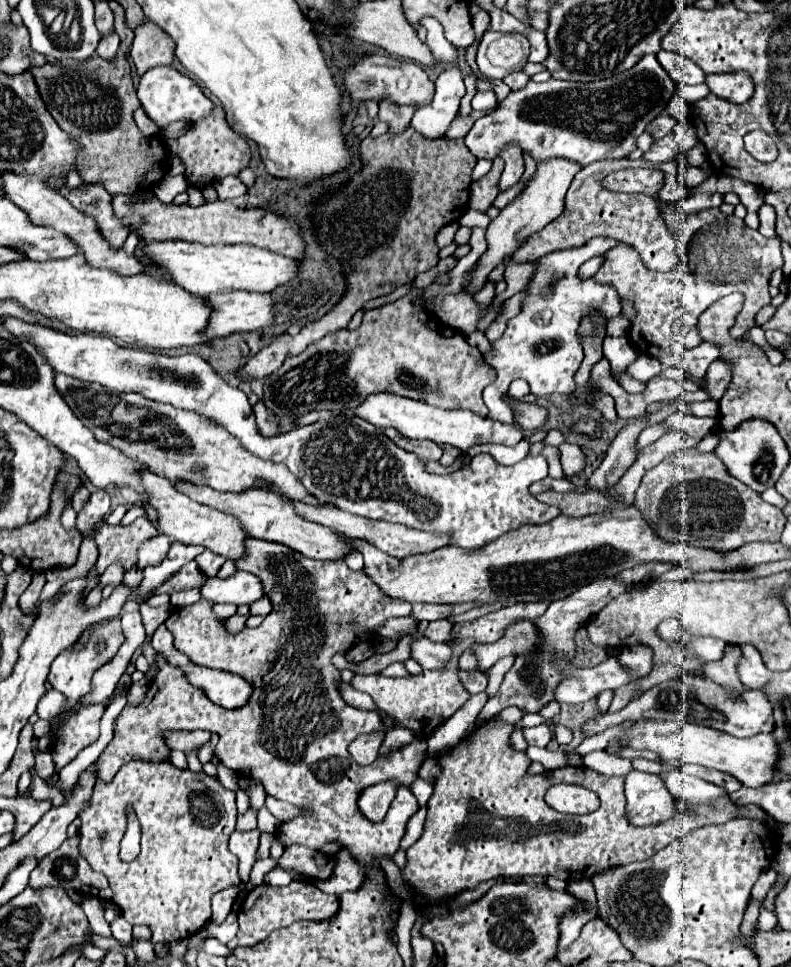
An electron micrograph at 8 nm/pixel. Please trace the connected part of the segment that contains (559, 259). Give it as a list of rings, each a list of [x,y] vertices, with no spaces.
[[[597,236],[597,238],[595,238],[595,240],[589,240],[589,242],[587,242],[587,244],[583,244],[583,246],[579,246],[579,248],[571,248],[571,250],[561,250],[561,252],[553,252],[553,254],[547,254],[547,256],[543,256],[543,258],[541,258],[541,260],[539,260],[539,268],[537,268],[537,272],[535,272],[535,276],[533,276],[533,280],[531,280],[531,284],[529,284],[529,286],[527,286],[527,292],[529,292],[529,296],[527,296],[527,302],[525,302],[525,306],[523,306],[523,310],[521,310],[521,312],[519,312],[519,314],[517,314],[517,316],[515,316],[515,318],[511,318],[511,320],[509,320],[509,324],[507,324],[507,328],[505,328],[505,334],[503,334],[503,336],[501,336],[501,338],[499,338],[499,340],[497,340],[497,342],[493,342],[493,346],[495,346],[495,350],[493,350],[493,352],[491,352],[491,354],[489,354],[489,356],[485,356],[485,362],[487,362],[487,364],[491,364],[491,366],[493,366],[493,368],[495,368],[495,370],[497,370],[497,380],[495,380],[495,382],[493,382],[493,384],[491,384],[491,386],[487,386],[487,388],[485,388],[485,390],[483,390],[483,400],[485,400],[485,406],[487,406],[487,408],[489,408],[489,414],[487,414],[487,418],[489,418],[489,420],[499,420],[499,422],[501,422],[501,424],[513,424],[513,410],[511,410],[511,408],[509,408],[509,406],[507,406],[507,404],[505,404],[505,402],[503,402],[503,394],[505,394],[505,392],[507,392],[507,388],[509,388],[509,384],[511,384],[511,382],[513,382],[513,380],[515,380],[515,378],[523,378],[523,380],[527,380],[527,382],[529,382],[529,386],[530,386],[530,391],[531,394],[534,394],[535,396],[546,396],[546,395],[550,395],[550,394],[558,394],[557,396],[561,397],[562,396],[562,402],[558,402],[560,403],[559,405],[556,405],[557,408],[560,409],[560,413],[561,415],[559,416],[559,421],[562,421],[567,433],[564,433],[566,436],[566,442],[568,443],[572,443],[573,442],[569,442],[569,440],[567,440],[567,434],[573,434],[573,432],[570,430],[570,426],[577,421],[580,418],[575,418],[575,409],[574,409],[574,405],[573,405],[573,396],[570,394],[573,394],[573,376],[575,376],[575,372],[577,372],[577,370],[579,370],[579,366],[581,366],[581,362],[583,362],[583,336],[579,336],[579,324],[581,324],[581,320],[583,320],[583,316],[587,316],[587,312],[591,312],[591,308],[595,308],[595,310],[597,310],[597,312],[603,312],[603,318],[605,318],[605,320],[607,320],[607,322],[609,322],[609,320],[611,320],[611,318],[615,318],[615,316],[619,316],[619,314],[621,314],[621,304],[619,304],[619,296],[617,296],[617,292],[615,292],[615,290],[613,290],[613,288],[609,288],[609,286],[601,286],[601,284],[597,284],[597,282],[593,282],[593,280],[583,280],[583,282],[581,282],[581,280],[579,280],[579,278],[577,278],[577,270],[579,270],[579,266],[581,266],[581,264],[583,264],[583,262],[585,262],[585,260],[589,260],[589,258],[593,258],[593,256],[597,256],[597,254],[605,254],[605,252],[607,252],[607,250],[611,250],[611,248],[615,248],[615,246],[617,246],[617,244],[619,244],[619,240],[611,240],[611,238],[603,238],[603,236]]]

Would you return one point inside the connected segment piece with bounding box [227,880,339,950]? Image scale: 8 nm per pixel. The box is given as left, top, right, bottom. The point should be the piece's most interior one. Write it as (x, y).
(266, 908)

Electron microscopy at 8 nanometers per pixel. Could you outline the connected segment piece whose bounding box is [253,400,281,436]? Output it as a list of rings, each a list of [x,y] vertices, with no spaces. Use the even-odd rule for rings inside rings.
[[[259,400],[255,406],[253,406],[253,412],[255,412],[255,418],[257,418],[257,426],[259,426],[259,432],[263,436],[273,436],[273,434],[279,434],[281,432],[281,426],[277,424],[277,416],[267,412],[267,406],[263,406],[263,400]]]

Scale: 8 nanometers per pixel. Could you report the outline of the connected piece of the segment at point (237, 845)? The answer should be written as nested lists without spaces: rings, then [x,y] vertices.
[[[259,830],[249,832],[233,832],[229,838],[229,850],[239,858],[239,878],[241,882],[249,882],[249,872],[257,862],[259,848]]]

